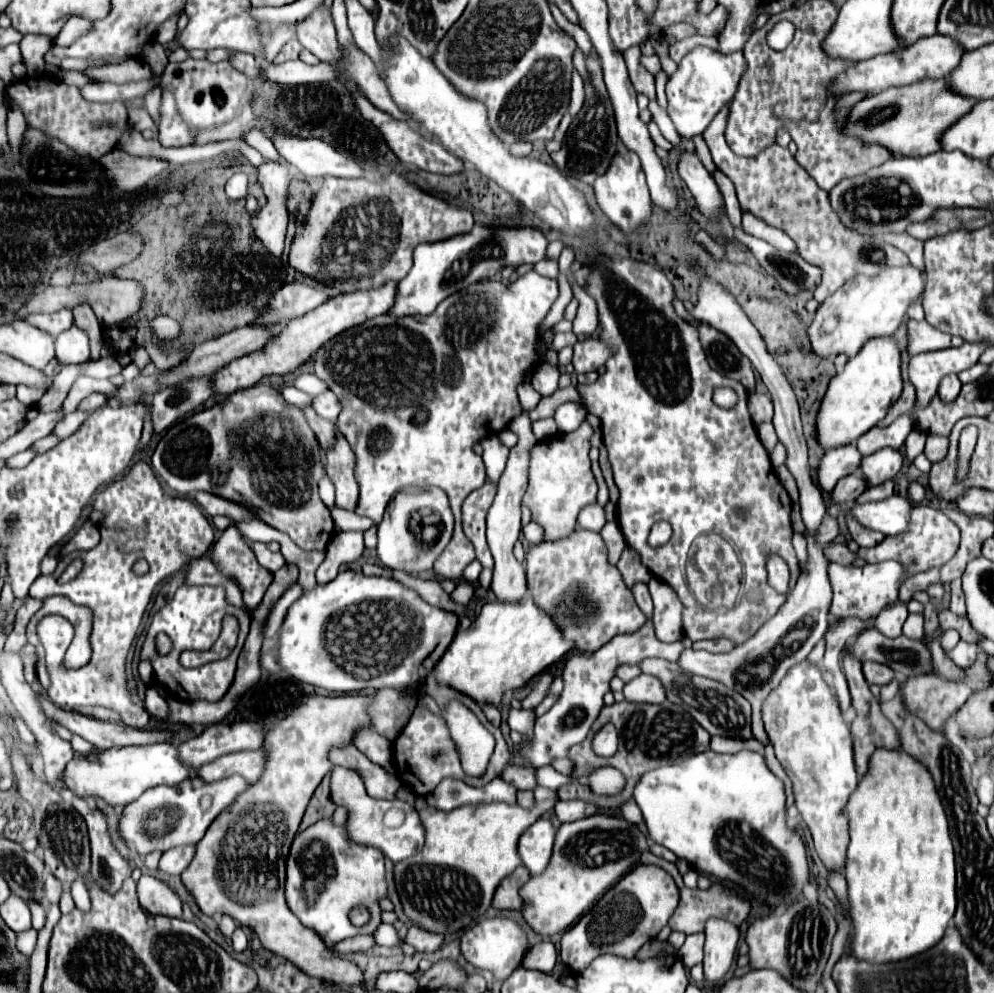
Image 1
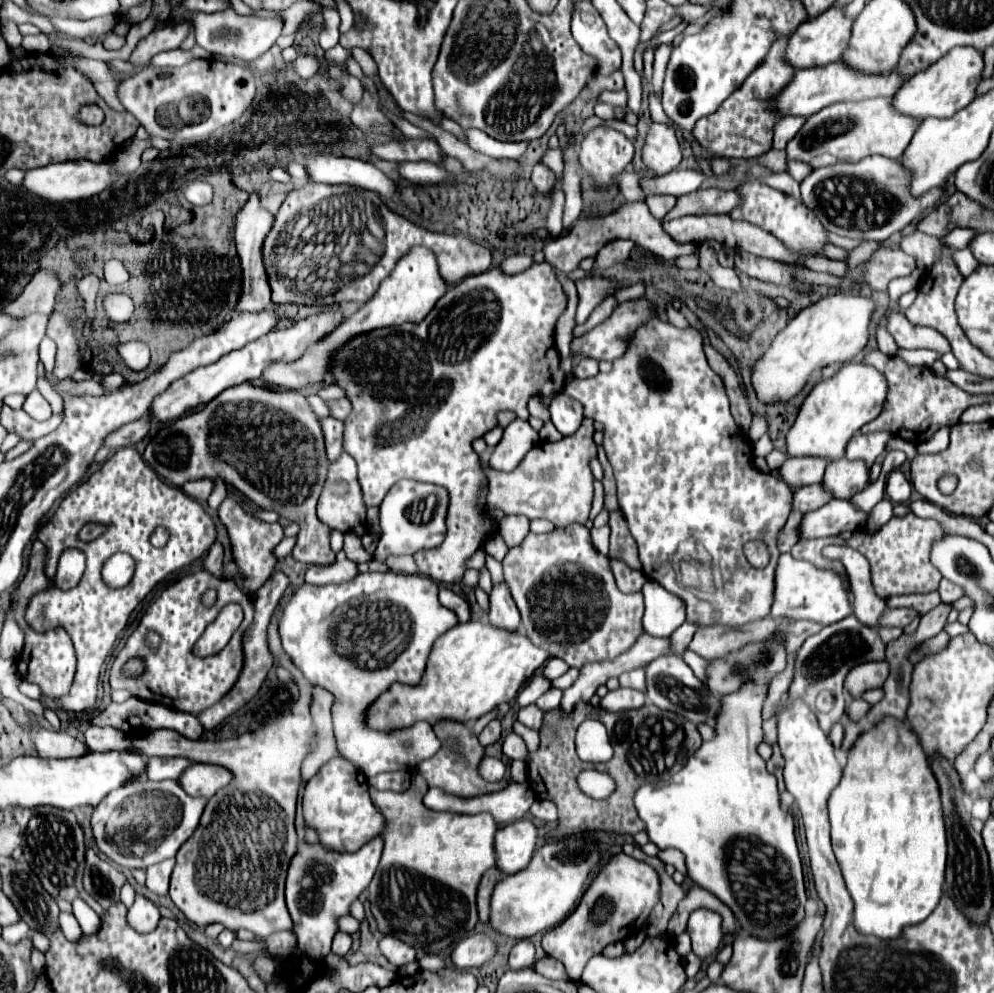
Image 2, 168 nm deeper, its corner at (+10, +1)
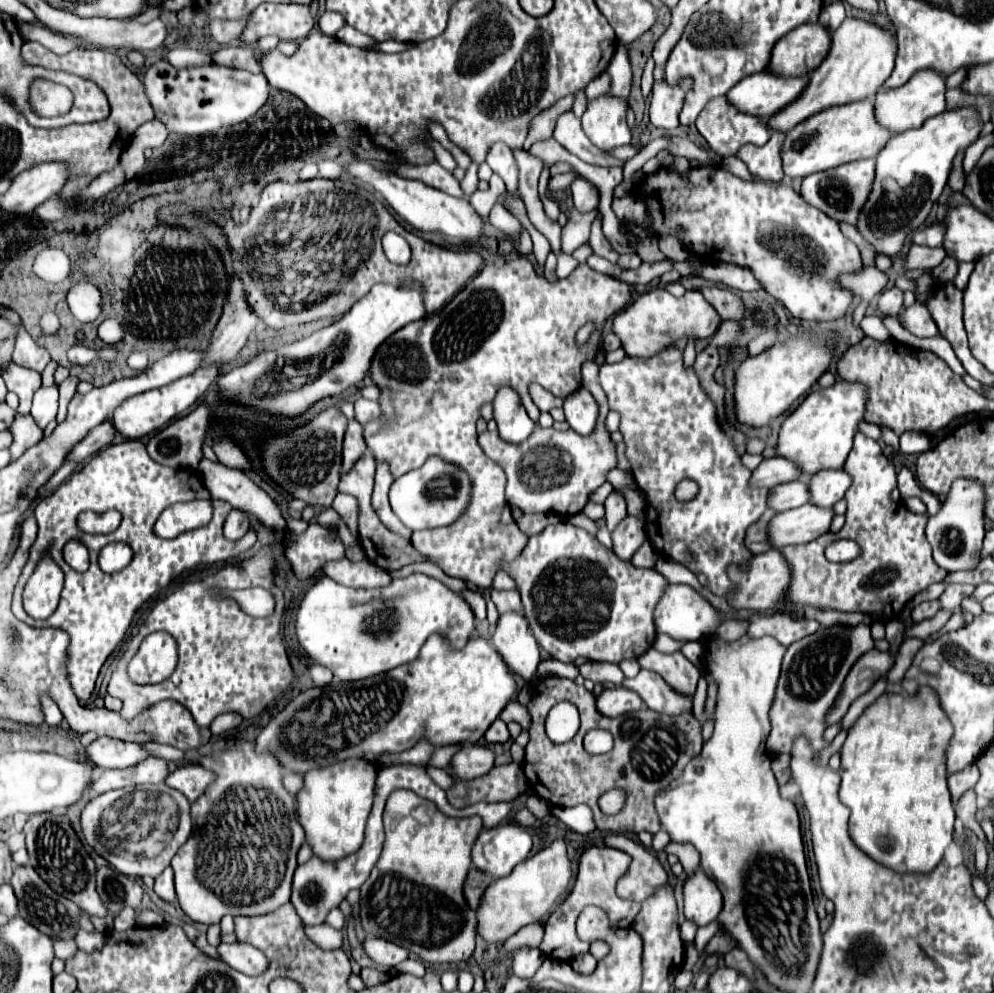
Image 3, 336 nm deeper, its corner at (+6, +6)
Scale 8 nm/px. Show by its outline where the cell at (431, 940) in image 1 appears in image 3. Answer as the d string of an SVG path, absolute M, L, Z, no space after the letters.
M367 938L363 942L363 948L367 952L367 956L379 964L379 966L387 966L387 968L393 968L397 966L399 962L407 960L409 958L409 950L393 944L393 942L387 942L387 940L381 940L381 938Z

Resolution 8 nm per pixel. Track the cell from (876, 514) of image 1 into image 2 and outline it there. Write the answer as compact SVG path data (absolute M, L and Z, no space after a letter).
M833 499L829 501L829 505L805 513L799 523L797 535L799 539L831 537L843 531L857 531L861 525L865 525L865 521L867 521L867 513L857 509L851 501Z

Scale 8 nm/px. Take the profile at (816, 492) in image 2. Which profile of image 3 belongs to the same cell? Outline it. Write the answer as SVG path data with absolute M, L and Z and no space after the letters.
M803 480L775 486L769 492L769 508L777 510L777 512L799 508L807 502L809 502L809 484Z

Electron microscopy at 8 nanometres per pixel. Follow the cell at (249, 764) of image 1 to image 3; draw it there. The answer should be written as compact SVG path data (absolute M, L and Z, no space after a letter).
M187 764L187 766L175 768L167 776L165 784L171 784L171 788L177 788L179 792L183 792L189 798L189 802L195 802L205 792L205 788L211 782L215 782L215 778L217 778L215 772L211 772L199 764Z

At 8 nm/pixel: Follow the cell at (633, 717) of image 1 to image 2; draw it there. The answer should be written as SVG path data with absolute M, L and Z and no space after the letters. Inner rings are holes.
M584 702L576 705L571 714L565 714L557 707L543 715L543 725L539 729L539 749L529 751L527 757L527 781L539 799L553 801L559 811L559 825L555 831L545 835L545 841L579 835L583 831L613 831L619 835L635 835L643 831L645 823L637 815L637 809L633 805L633 793L645 783L667 781L701 747L701 735L689 719L677 713L661 711L651 703L643 705L641 709L619 713L609 713L601 709L599 721L607 727L607 733L611 735L615 755L607 763L585 763L579 761L575 750L576 731L584 720L597 716L598 709ZM583 769L609 773L615 781L615 791L605 799L587 797L577 785L577 775Z

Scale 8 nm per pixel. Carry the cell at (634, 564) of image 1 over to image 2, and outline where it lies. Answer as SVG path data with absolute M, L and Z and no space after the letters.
M613 511L611 513L609 527L611 527L611 553L609 555L617 557L617 559L625 559L627 565L631 565L633 569L639 569L637 543L633 541L621 511Z

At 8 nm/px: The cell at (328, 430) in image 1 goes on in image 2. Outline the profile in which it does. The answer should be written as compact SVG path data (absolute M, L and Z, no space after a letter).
M325 417L321 419L321 427L325 433L325 447L329 461L337 461L337 457L343 453L343 421Z

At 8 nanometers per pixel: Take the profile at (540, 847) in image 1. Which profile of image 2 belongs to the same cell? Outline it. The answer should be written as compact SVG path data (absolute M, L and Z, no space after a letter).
M519 819L495 833L493 847L497 851L497 867L505 875L525 869L533 857L537 843L537 829L529 819Z

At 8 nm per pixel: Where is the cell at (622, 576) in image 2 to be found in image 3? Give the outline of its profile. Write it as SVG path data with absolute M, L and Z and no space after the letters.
M627 516L613 532L613 554L623 560L623 562L631 562L635 550L647 540L645 536L645 522L633 516Z

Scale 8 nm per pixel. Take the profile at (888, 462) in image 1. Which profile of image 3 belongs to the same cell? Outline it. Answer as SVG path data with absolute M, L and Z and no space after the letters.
M843 468L841 470L821 470L813 474L809 482L811 502L817 506L833 506L845 496L851 482L853 478Z

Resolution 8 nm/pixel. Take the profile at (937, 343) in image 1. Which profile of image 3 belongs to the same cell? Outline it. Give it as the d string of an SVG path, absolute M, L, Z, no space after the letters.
M913 304L909 308L903 308L897 314L897 320L903 324L905 330L909 330L911 334L920 338L934 337L939 334L933 318L928 310L925 310L925 306L921 306L921 304Z

